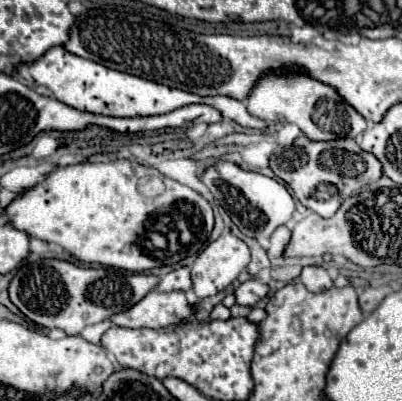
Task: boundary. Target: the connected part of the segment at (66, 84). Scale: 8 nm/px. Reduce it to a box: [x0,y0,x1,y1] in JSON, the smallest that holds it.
[17,47,267,129]

